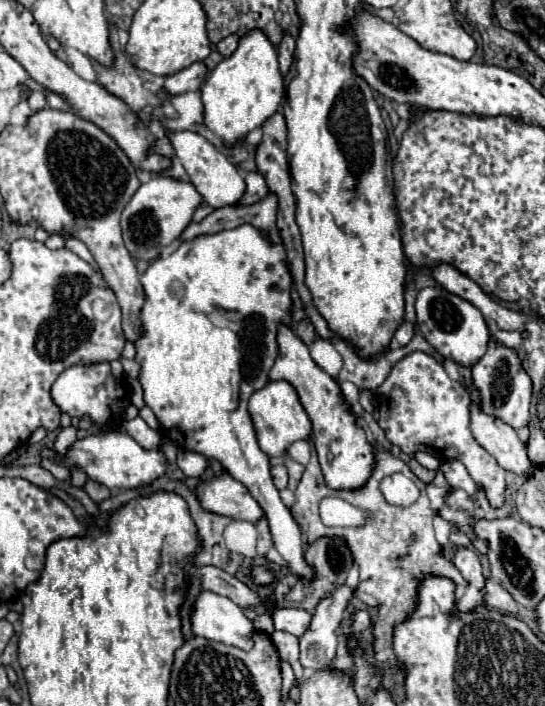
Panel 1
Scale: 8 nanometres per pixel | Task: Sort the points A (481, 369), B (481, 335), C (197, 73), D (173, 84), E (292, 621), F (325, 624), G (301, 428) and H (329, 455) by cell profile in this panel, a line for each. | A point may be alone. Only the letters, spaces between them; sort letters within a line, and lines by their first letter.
A
B
C D
E
F
G
H

